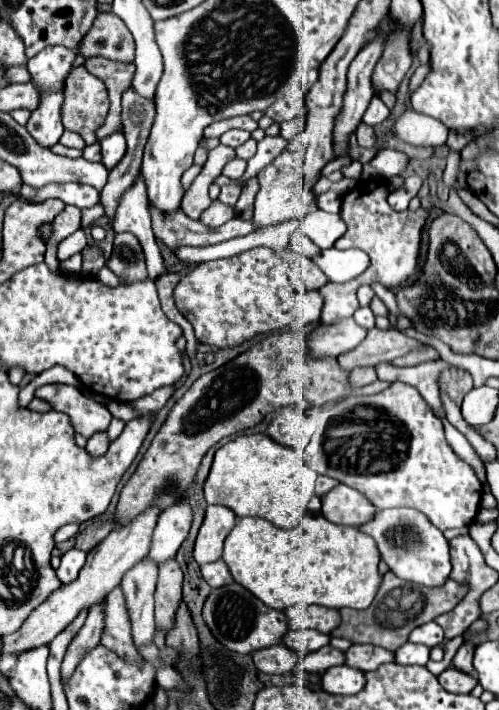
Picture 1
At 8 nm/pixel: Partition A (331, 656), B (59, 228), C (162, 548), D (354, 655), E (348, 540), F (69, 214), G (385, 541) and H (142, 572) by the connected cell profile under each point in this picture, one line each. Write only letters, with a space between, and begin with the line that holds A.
A
B F
C
D
E
G
H

